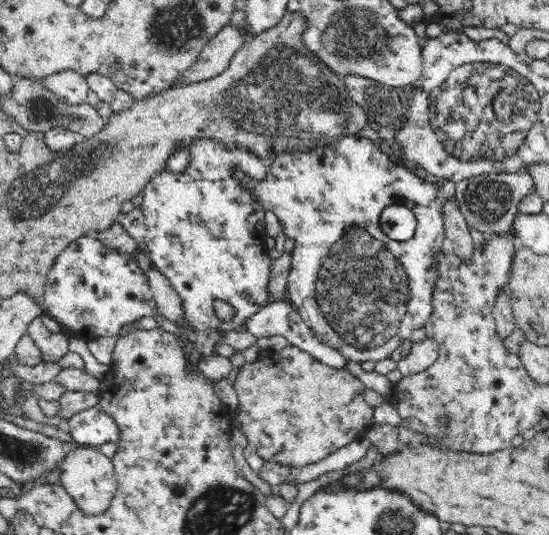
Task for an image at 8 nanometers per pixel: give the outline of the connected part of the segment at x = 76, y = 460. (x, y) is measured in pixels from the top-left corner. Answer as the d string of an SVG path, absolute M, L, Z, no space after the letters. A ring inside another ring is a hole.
M77 446L66 455L60 468L60 484L77 508L86 516L99 516L109 509L111 500L118 488L118 481L111 460L97 447Z

